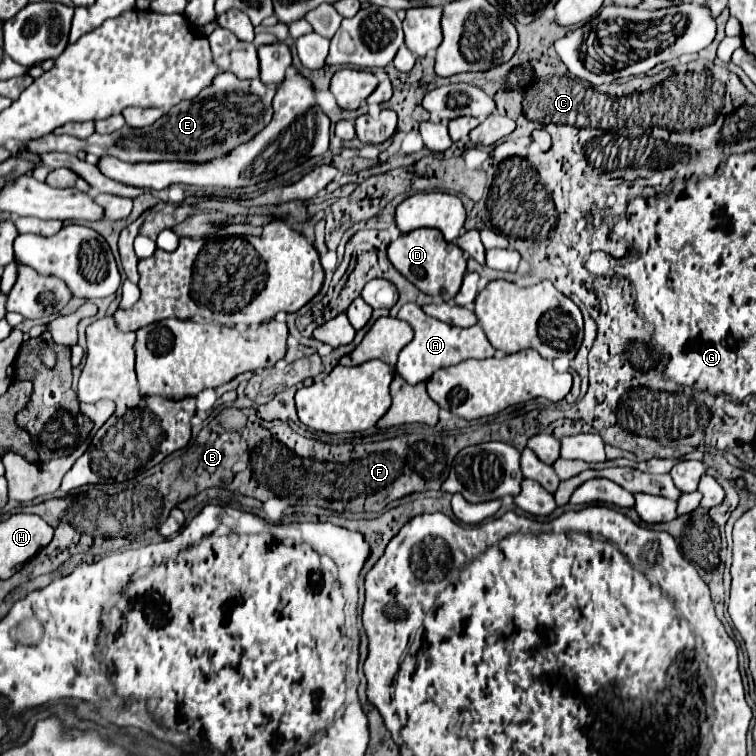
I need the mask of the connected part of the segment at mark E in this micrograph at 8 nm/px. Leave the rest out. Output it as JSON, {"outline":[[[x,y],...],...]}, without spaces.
{"outline":[[[221,72],[215,76],[213,84],[205,88],[197,98],[183,100],[173,106],[167,114],[163,114],[155,124],[147,128],[131,128],[123,126],[111,134],[91,134],[87,140],[79,140],[73,136],[55,136],[49,134],[41,140],[27,142],[31,152],[69,152],[77,154],[85,150],[95,156],[115,156],[125,162],[207,162],[217,160],[219,156],[227,156],[227,152],[235,150],[235,146],[251,140],[259,134],[273,116],[271,100],[275,96],[275,88],[265,86],[261,80],[239,80],[231,72]]]}

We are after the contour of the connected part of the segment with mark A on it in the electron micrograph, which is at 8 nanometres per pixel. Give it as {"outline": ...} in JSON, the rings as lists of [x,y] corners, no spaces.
{"outline":[[[415,302],[403,304],[397,318],[405,320],[415,330],[415,338],[399,352],[399,362],[395,368],[395,372],[401,374],[409,384],[427,382],[433,376],[433,372],[437,372],[439,368],[455,366],[469,358],[491,358],[495,354],[495,348],[487,340],[481,324],[475,324],[471,328],[459,328],[459,326],[445,324],[441,320],[427,316],[421,310],[421,306],[417,306]]]}

